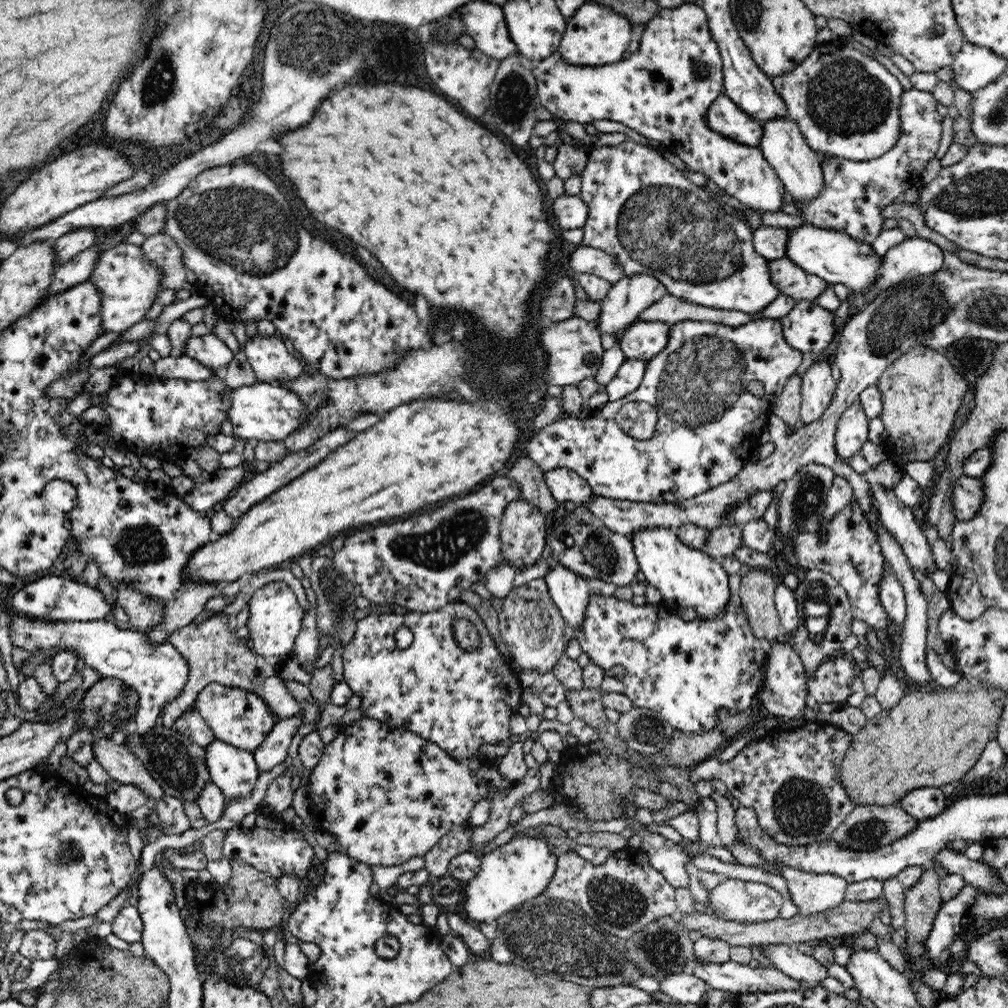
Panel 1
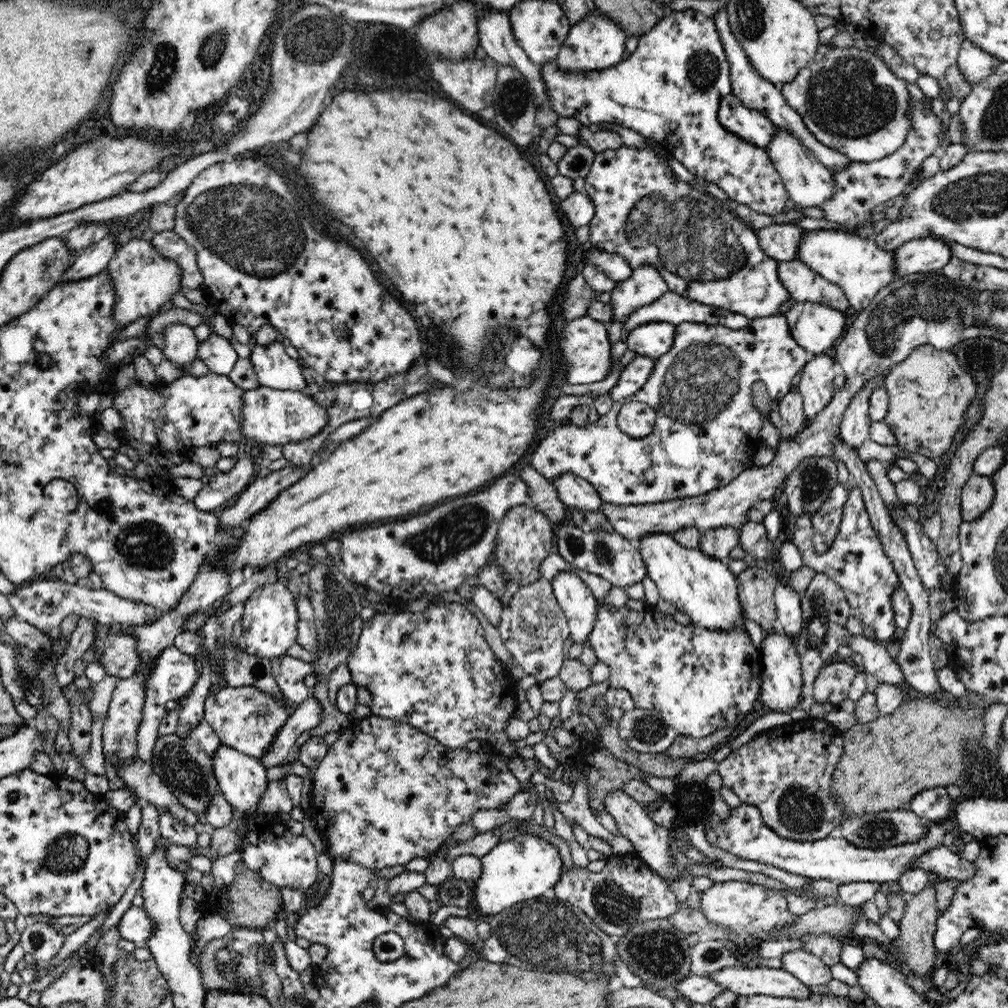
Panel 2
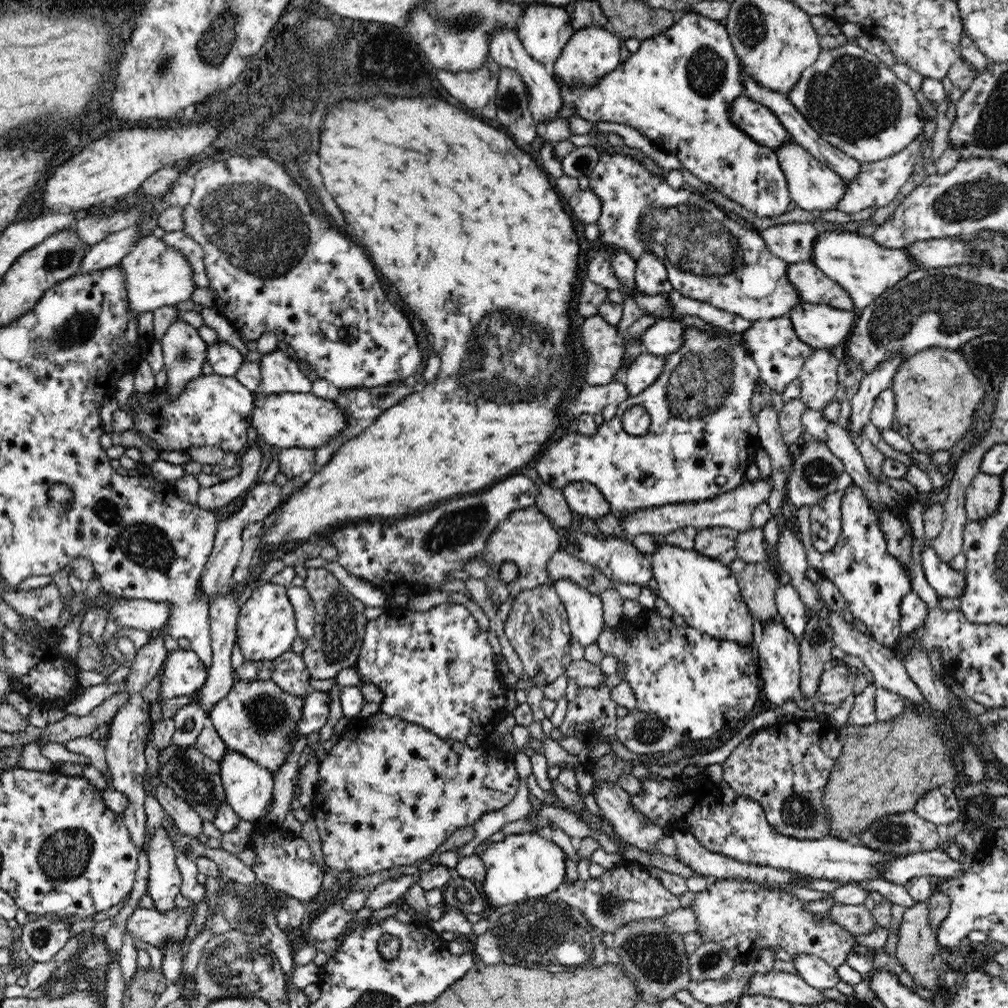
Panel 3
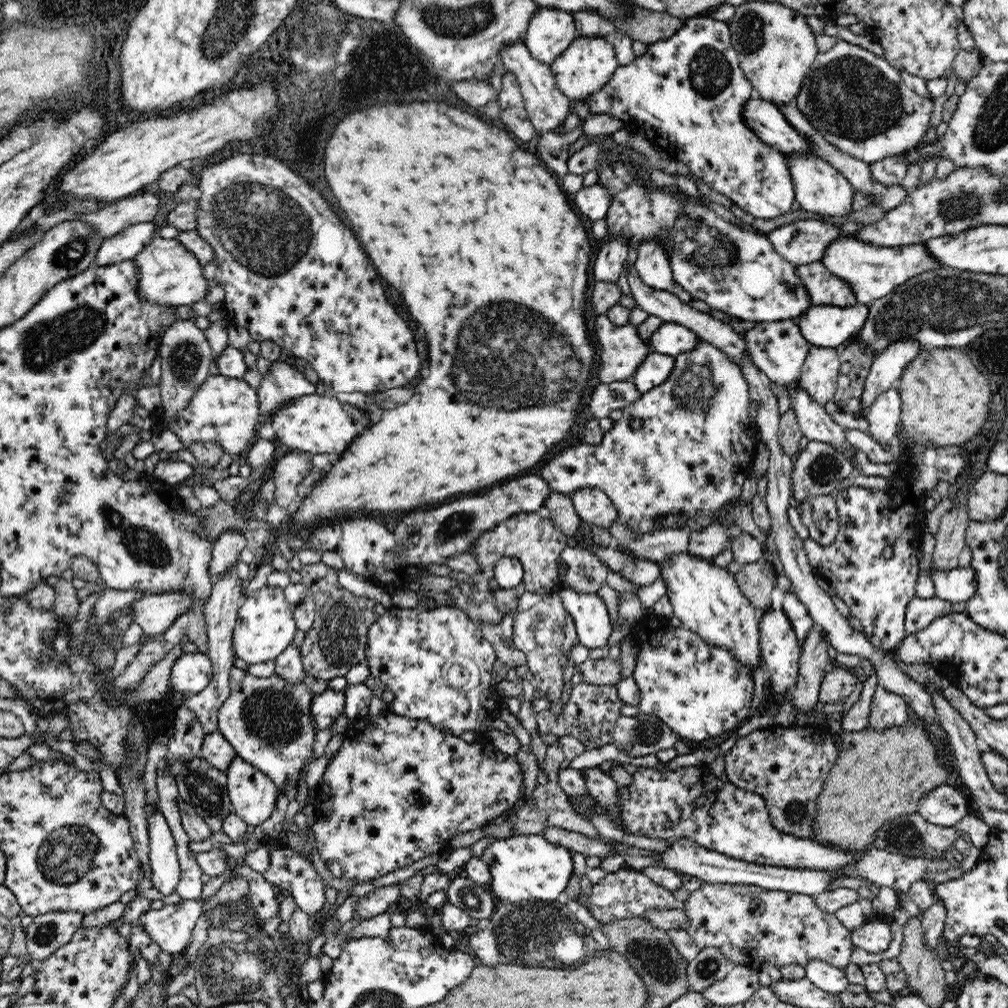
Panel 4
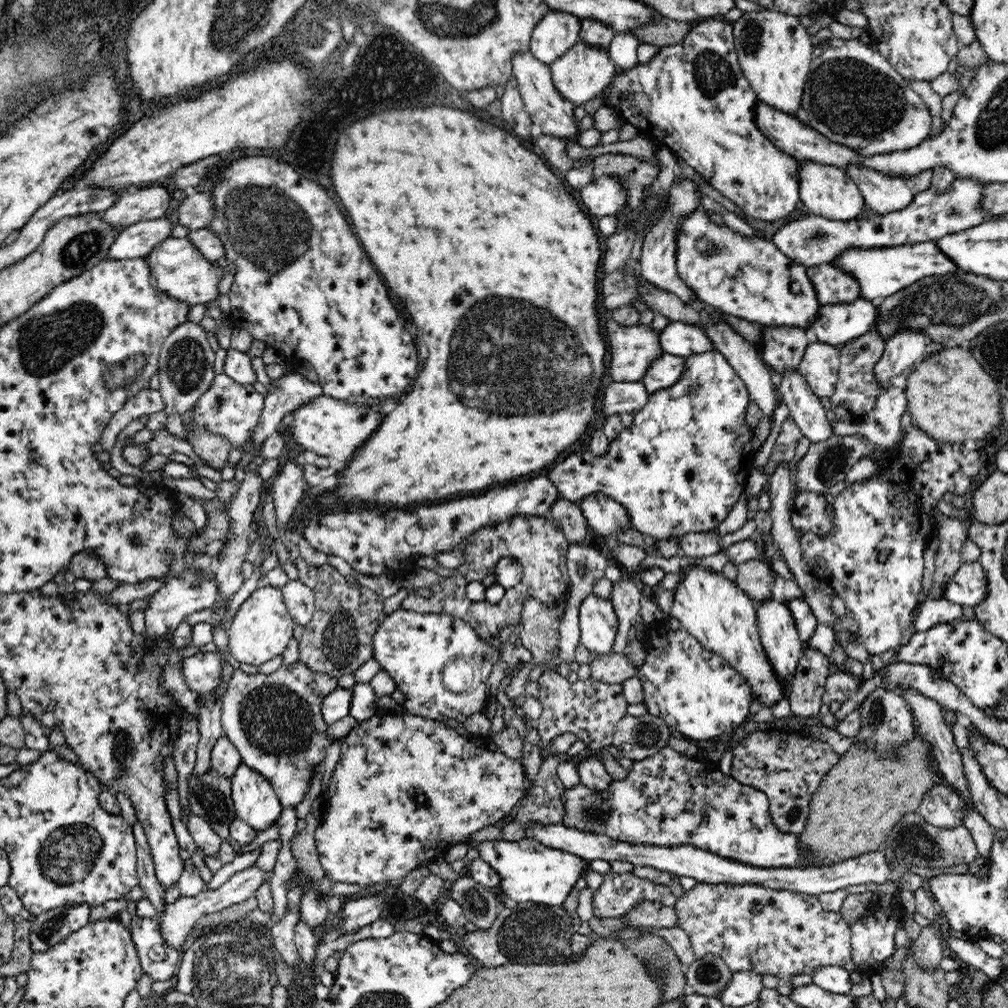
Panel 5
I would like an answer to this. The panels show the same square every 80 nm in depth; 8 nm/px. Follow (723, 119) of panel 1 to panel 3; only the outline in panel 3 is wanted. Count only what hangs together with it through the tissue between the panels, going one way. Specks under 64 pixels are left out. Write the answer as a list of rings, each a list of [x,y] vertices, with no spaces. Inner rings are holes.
[[[738,96],[730,102],[728,121],[760,146],[774,149],[793,140],[766,105],[754,102],[748,97]]]

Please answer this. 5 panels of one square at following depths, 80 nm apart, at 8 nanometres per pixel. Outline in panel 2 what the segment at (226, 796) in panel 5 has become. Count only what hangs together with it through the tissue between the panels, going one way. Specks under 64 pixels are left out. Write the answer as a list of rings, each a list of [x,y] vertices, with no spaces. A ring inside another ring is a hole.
[[[174,730],[172,734],[158,734],[152,748],[152,756],[152,770],[171,789],[181,804],[191,811],[204,813],[206,804],[212,800],[212,794],[219,790],[210,755],[200,750],[200,747],[188,738],[178,736],[177,730]]]

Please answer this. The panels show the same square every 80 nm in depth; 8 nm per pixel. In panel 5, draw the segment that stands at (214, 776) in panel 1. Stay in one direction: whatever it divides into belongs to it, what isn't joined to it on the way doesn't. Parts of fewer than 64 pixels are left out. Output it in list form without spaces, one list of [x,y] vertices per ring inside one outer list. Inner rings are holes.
[[[243,762],[238,764],[230,780],[237,818],[256,830],[266,830],[274,824],[283,806],[270,781]]]

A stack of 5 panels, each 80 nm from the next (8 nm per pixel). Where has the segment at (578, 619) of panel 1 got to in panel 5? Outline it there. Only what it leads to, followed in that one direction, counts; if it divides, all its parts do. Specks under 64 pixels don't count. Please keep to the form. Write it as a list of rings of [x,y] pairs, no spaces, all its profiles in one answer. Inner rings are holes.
[[[590,593],[577,606],[580,644],[598,656],[611,654],[618,628],[613,604]]]

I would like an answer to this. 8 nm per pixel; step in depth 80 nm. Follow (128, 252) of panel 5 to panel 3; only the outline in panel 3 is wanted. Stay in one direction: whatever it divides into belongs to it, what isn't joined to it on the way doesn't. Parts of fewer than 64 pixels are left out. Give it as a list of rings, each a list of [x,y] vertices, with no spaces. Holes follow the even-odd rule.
[[[135,225],[109,234],[104,240],[89,247],[84,258],[80,260],[76,274],[90,274],[118,264],[130,250],[130,246],[134,246],[140,238],[140,232]]]

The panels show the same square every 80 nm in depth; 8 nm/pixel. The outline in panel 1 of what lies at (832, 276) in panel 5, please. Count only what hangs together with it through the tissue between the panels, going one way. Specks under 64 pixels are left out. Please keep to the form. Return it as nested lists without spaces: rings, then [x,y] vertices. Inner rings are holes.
[[[786,257],[766,260],[766,267],[772,285],[780,293],[792,297],[796,302],[804,299],[812,301],[826,288],[826,281],[819,276],[806,273]]]

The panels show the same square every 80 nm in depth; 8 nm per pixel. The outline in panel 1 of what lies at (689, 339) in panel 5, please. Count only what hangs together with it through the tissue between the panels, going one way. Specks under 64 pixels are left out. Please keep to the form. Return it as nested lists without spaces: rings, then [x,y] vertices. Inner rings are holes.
[[[638,321],[624,329],[616,343],[624,359],[648,361],[664,350],[668,342],[668,324],[662,321]]]

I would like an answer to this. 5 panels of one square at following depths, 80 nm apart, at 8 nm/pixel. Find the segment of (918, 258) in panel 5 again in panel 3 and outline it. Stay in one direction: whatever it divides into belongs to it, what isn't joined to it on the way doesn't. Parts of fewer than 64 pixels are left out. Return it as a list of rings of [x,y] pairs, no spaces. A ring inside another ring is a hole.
[[[824,231],[812,244],[810,261],[820,269],[826,277],[840,284],[850,295],[854,308],[861,310],[872,304],[882,292],[902,280],[908,272],[916,270],[916,263],[910,261],[906,249],[884,248],[872,237],[864,237],[857,233]]]

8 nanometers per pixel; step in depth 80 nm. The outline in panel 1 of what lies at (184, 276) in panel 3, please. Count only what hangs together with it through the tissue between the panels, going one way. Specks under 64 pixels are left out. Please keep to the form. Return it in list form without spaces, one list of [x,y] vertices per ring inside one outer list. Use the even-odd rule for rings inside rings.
[[[122,243],[106,250],[98,256],[94,262],[94,268],[90,272],[88,281],[94,283],[98,295],[100,295],[100,332],[98,337],[108,332],[120,333],[134,326],[144,318],[144,314],[150,310],[154,296],[160,288],[160,271],[144,261],[140,245]]]

